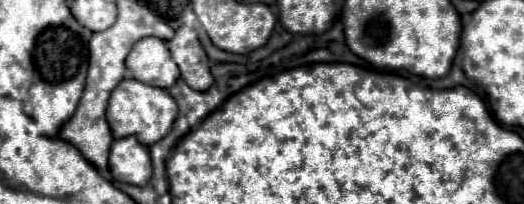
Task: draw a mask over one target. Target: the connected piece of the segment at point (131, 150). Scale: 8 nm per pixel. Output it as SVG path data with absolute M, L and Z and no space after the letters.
M135 137L115 139L109 153L109 169L115 181L129 185L147 185L151 179L149 149Z

